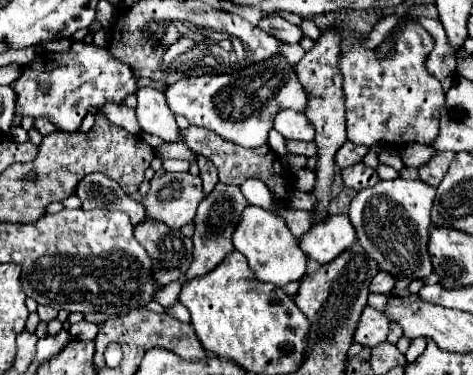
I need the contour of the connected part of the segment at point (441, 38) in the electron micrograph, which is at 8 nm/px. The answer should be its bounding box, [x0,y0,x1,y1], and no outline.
[416,17,456,91]

